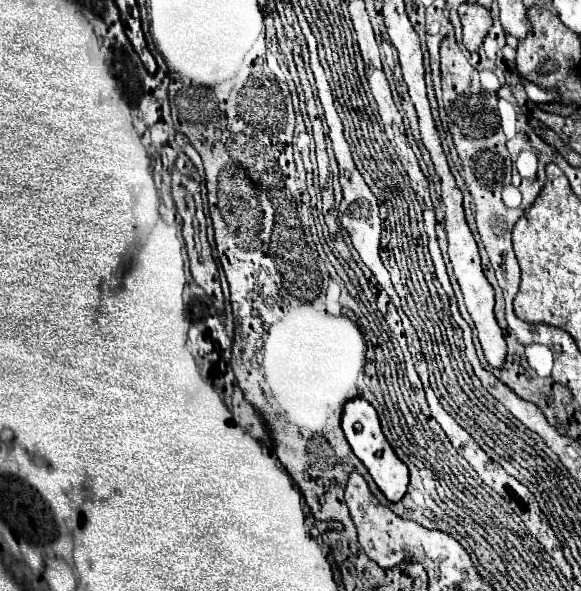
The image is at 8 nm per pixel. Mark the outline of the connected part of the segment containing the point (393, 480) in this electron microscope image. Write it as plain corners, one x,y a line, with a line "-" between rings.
353,398
345,404
343,408
343,416
341,416
341,428
345,432
345,438
353,450
353,454
365,464
365,468
369,470
371,478
375,480
375,484
379,486
379,490
387,496
387,500
391,502
399,502
409,486
409,470
407,466
397,458
395,450
391,448
391,444
387,442
387,438
381,432
381,424
379,424
379,416
375,412
375,408
363,400
363,398

